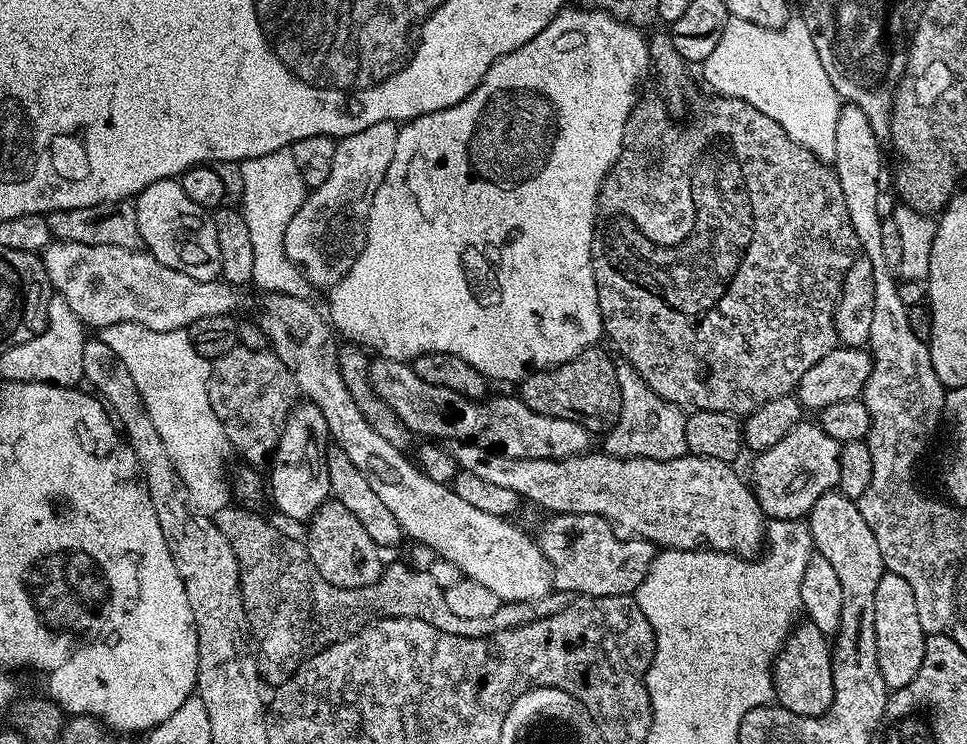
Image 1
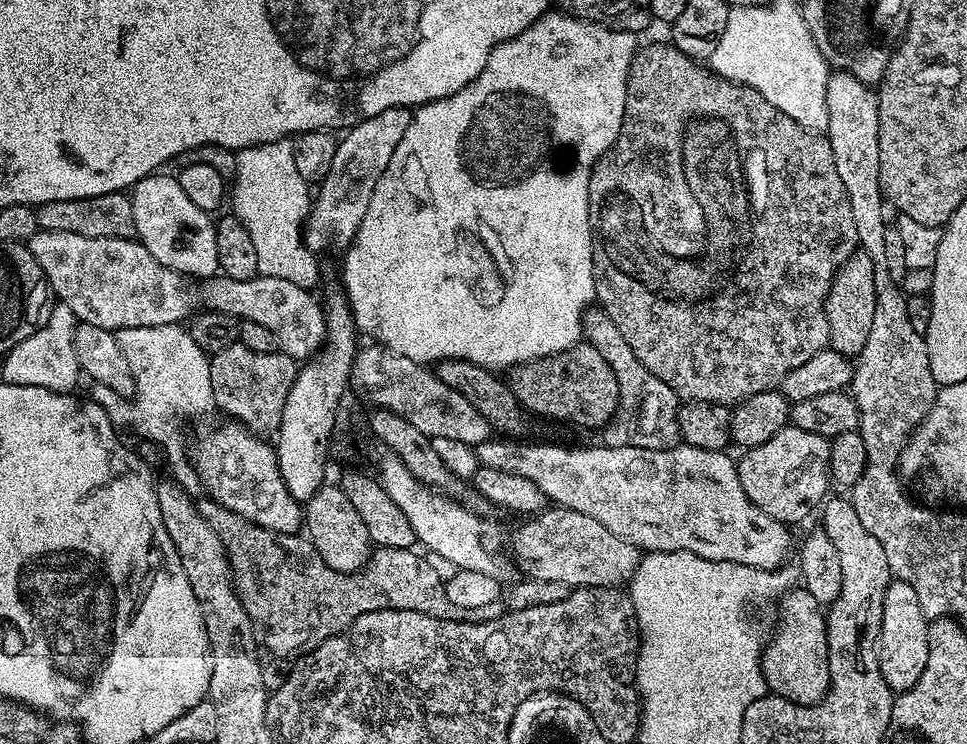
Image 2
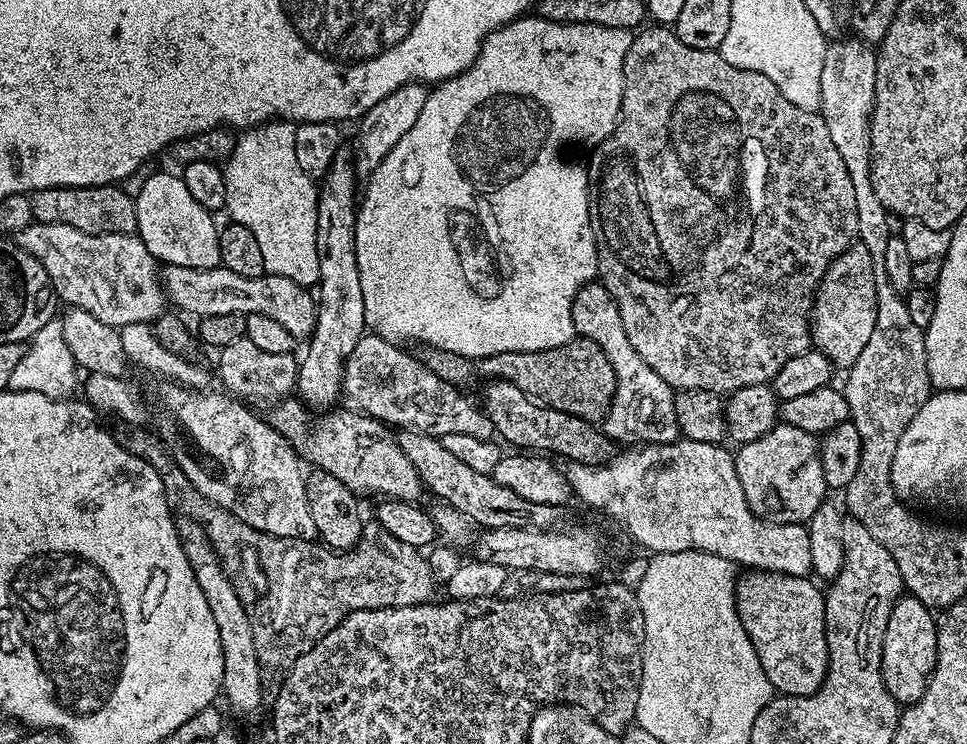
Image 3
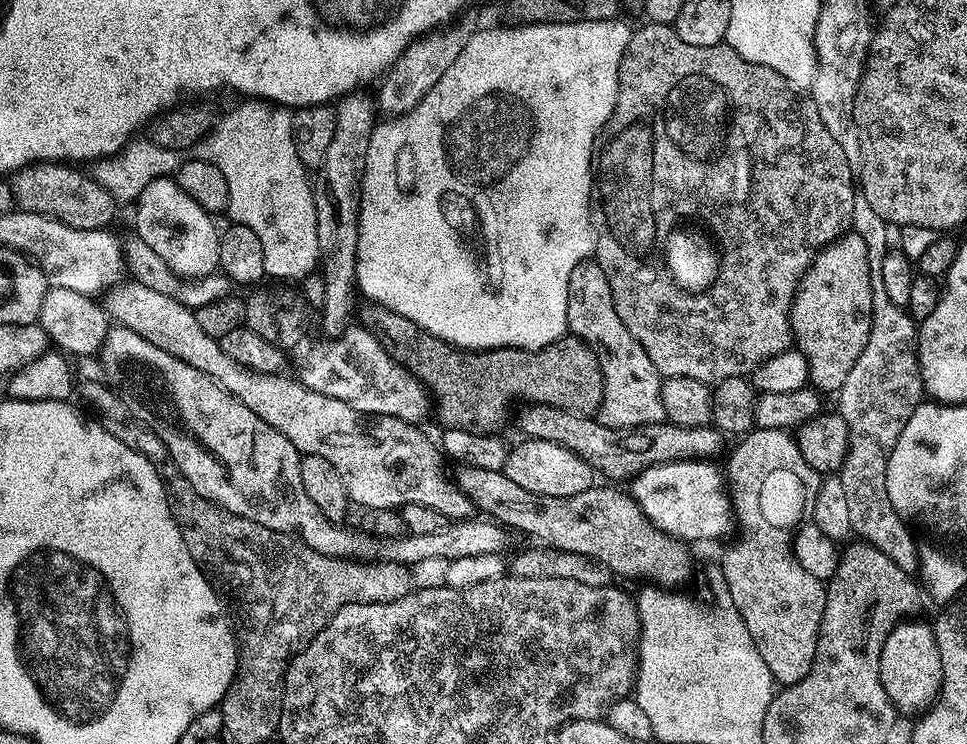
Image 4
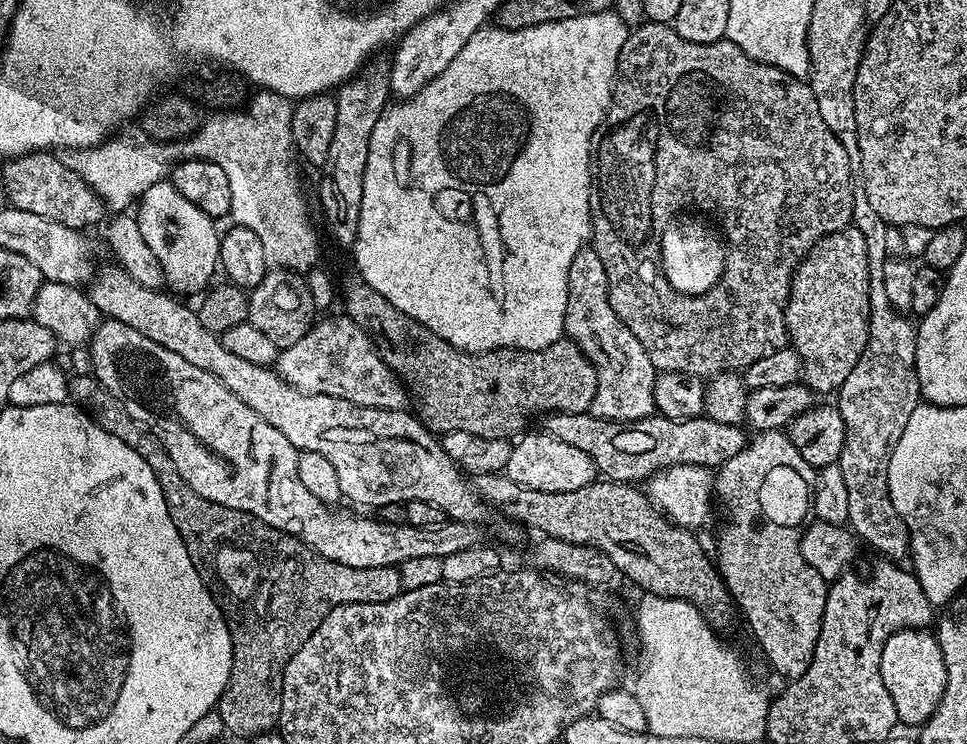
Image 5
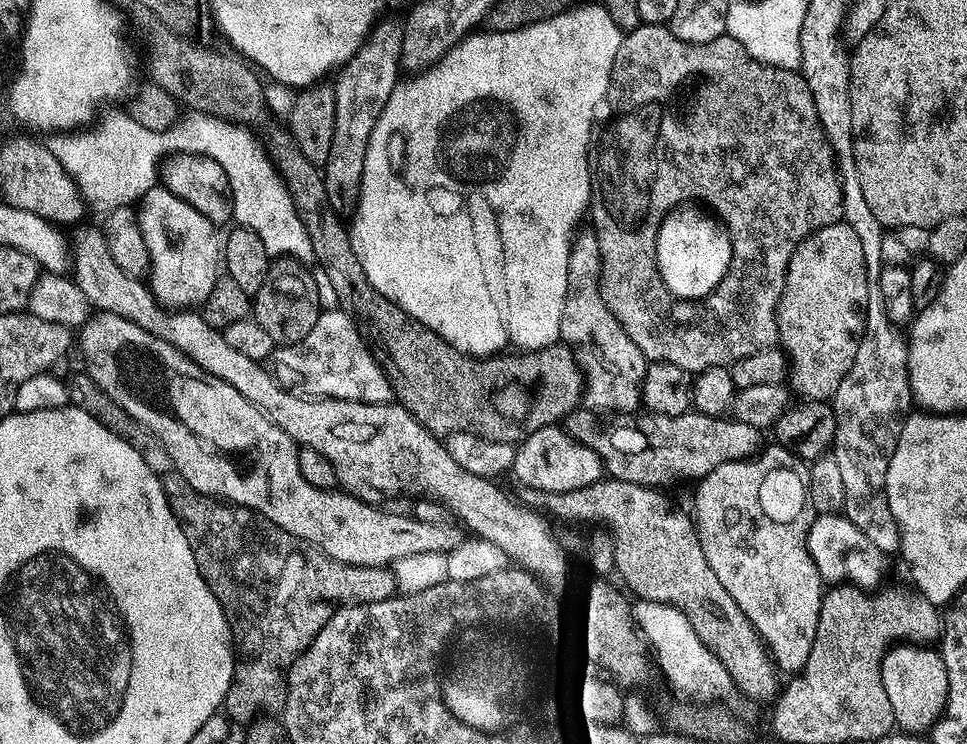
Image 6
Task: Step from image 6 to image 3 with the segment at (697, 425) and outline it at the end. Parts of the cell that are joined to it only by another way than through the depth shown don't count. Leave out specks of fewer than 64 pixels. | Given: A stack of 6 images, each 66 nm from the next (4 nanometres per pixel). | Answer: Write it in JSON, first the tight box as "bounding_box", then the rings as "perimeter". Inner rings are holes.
{"bounding_box":[484,378,614,464],"perimeter":[[[492,378],[484,388],[484,417],[492,424],[492,431],[505,445],[513,444],[513,449],[527,450],[532,454],[551,454],[553,457],[565,456],[565,461],[574,464],[603,464],[614,455],[613,441],[604,435],[597,425],[582,418],[574,418],[562,410],[547,408],[542,402],[527,396],[509,380]]]}

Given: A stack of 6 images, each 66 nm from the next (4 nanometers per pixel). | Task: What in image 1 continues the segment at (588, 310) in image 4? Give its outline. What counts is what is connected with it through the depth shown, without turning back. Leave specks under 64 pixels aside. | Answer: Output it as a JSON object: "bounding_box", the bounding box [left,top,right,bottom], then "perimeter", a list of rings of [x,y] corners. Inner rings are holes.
{"bounding_box":[603,362,689,460],"perimeter":[[[626,362],[616,364],[618,374],[618,390],[620,391],[620,413],[618,422],[603,437],[603,451],[609,456],[626,458],[654,458],[655,460],[673,460],[679,456],[689,455],[686,446],[686,422],[688,417],[685,409],[676,404],[666,402]]]}

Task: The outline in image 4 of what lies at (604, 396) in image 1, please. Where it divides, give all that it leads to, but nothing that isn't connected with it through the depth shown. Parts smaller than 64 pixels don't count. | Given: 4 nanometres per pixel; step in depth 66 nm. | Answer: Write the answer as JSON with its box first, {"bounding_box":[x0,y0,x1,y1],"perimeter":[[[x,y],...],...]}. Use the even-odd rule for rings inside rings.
{"bounding_box":[363,306,604,433],"perimeter":[[[368,306],[364,312],[363,323],[369,332],[375,334],[378,342],[406,370],[413,372],[434,395],[435,401],[444,407],[444,424],[450,428],[461,428],[471,432],[491,433],[504,420],[504,407],[517,396],[520,402],[529,404],[549,404],[558,406],[558,410],[566,410],[574,414],[595,417],[600,411],[604,379],[602,366],[598,366],[598,358],[594,350],[585,340],[568,334],[559,340],[550,342],[541,348],[486,348],[469,350],[458,348],[455,344],[447,344],[442,338],[422,330],[408,318],[402,318],[397,312],[381,310],[376,306]]]}

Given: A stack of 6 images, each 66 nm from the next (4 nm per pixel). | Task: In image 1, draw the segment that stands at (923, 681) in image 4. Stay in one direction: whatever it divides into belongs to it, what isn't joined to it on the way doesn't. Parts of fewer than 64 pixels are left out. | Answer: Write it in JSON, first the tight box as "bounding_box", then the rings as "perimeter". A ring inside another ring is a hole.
{"bounding_box":[874,571,925,690],"perimeter":[[[885,571],[878,582],[878,590],[874,590],[874,642],[878,670],[882,674],[882,682],[886,682],[890,690],[914,682],[914,674],[918,674],[918,666],[922,666],[925,639],[922,622],[918,622],[918,606],[914,606],[914,590],[910,590],[906,578],[898,578],[898,574]]]}

